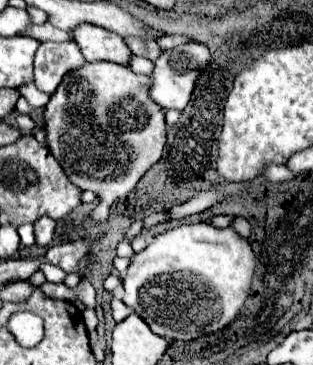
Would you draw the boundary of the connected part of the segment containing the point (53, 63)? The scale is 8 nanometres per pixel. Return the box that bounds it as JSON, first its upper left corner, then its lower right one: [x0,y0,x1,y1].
[34,41,86,95]

